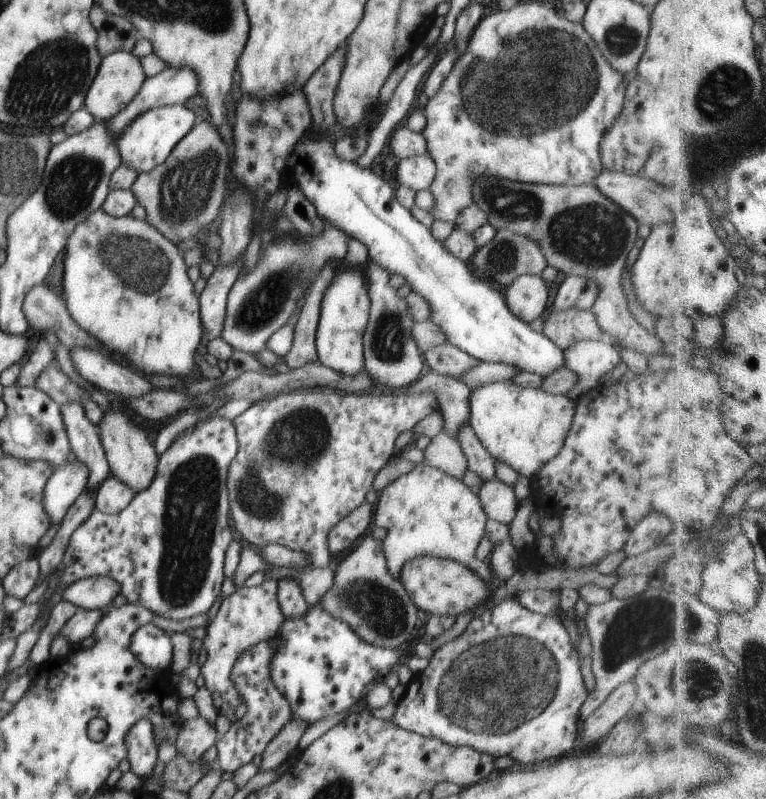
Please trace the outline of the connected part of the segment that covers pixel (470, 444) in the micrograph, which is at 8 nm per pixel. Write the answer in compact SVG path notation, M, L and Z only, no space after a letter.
M469 423L461 426L455 439L468 460L470 471L479 474L483 482L496 477L495 458L484 448Z

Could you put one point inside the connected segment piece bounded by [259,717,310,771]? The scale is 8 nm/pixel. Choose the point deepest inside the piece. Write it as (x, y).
(286, 741)

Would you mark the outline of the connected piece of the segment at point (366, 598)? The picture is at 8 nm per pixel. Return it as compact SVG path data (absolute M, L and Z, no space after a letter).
M366 534L352 551L334 561L332 566L334 582L320 597L319 605L334 618L348 623L364 642L399 649L414 632L418 608L410 600L404 585L390 574L383 540Z

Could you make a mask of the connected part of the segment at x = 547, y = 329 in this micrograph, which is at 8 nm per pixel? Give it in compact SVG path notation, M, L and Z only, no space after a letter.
M570 307L560 312L553 311L543 325L546 338L562 350L578 341L598 341L605 337L594 313L578 307Z

